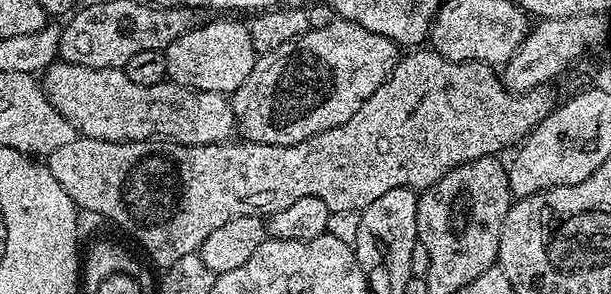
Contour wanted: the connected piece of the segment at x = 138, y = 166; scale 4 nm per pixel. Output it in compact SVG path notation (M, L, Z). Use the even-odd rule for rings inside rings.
M420 47L415 51L405 53L408 54L405 57L403 54L397 60L394 71L378 87L378 91L374 91L374 95L370 95L370 99L366 99L366 103L362 103L362 107L358 107L358 111L354 111L354 115L350 115L350 119L346 119L346 123L322 131L302 143L257 145L254 141L236 139L231 143L222 145L179 145L177 141L165 141L163 139L103 141L102 139L77 135L73 141L66 143L66 147L58 147L58 151L47 154L46 164L48 170L54 175L54 179L58 179L58 183L62 183L62 191L66 191L66 195L70 195L72 202L81 210L89 209L90 212L97 213L98 216L105 217L108 221L116 220L120 225L126 224L127 221L136 220L140 224L141 247L148 252L148 257L154 264L160 265L159 267L167 267L178 263L178 259L182 259L182 255L199 253L202 243L206 243L207 236L211 235L217 227L222 227L222 223L230 223L230 219L238 219L239 217L263 217L267 219L272 214L282 211L282 207L290 207L290 203L294 203L297 199L303 197L322 199L322 203L326 203L329 213L341 213L342 211L360 213L366 207L370 207L370 203L374 203L374 199L382 199L382 195L386 195L386 191L394 191L395 189L423 191L429 189L431 185L438 183L438 179L442 179L442 175L446 175L446 171L450 171L462 163L473 161L478 157L491 157L497 151L500 151L496 149L504 149L507 145L512 145L511 147L519 146L524 138L537 125L542 123L542 119L550 116L558 104L558 98L551 93L551 88L548 85L539 85L536 89L528 89L524 93L512 92L498 76L497 70L493 66L483 65L477 61L451 61L431 47Z

